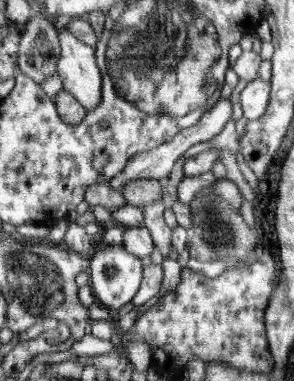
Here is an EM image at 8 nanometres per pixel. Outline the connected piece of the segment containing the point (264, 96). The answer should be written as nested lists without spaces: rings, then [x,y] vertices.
[[[260,78],[253,79],[247,84],[240,93],[240,102],[244,110],[243,116],[252,122],[266,113],[271,97],[271,85]]]

